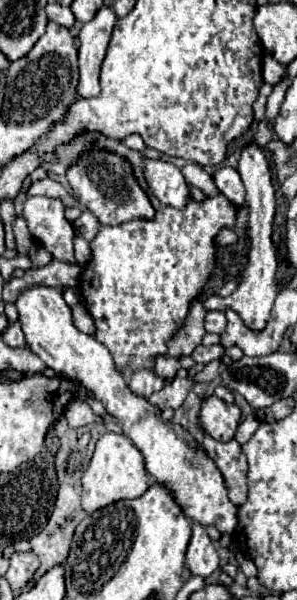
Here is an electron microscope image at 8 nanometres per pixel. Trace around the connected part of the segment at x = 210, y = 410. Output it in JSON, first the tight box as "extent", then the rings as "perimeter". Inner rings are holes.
{"extent":[201,396,241,442],"perimeter":[[[209,396],[203,406],[201,406],[201,428],[211,434],[217,440],[227,442],[233,438],[239,420],[241,420],[241,410],[237,404],[227,404],[217,396]]]}

